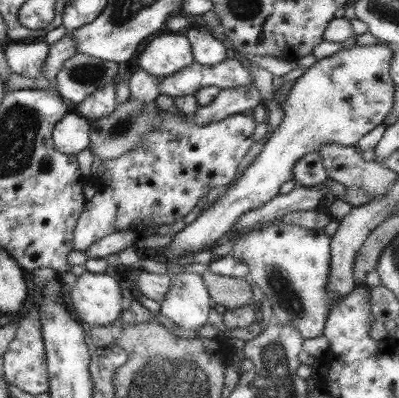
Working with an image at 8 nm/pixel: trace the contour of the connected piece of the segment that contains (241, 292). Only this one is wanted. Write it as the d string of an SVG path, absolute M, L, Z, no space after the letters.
M209 270L200 275L210 298L226 310L242 306L251 298L251 287L247 280L219 276Z

